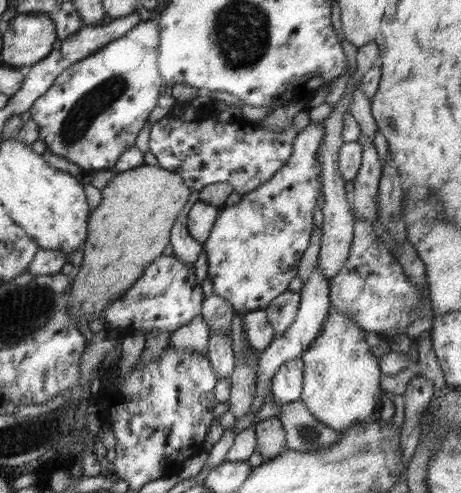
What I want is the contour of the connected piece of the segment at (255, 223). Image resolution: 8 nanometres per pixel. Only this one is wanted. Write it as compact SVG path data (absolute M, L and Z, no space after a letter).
M308 123L296 136L294 151L287 164L255 192L245 194L234 205L224 205L219 213L211 235L202 244L208 264L207 275L213 284L213 293L223 297L232 304L235 312L251 312L265 310L275 297L282 296L288 289L288 283L298 275L298 263L302 253L310 243L310 235L314 229L312 211L316 208L316 197L320 193L320 173L318 153L326 137L324 123Z

